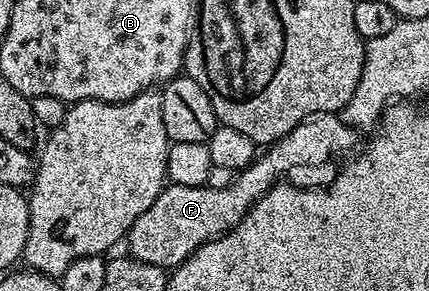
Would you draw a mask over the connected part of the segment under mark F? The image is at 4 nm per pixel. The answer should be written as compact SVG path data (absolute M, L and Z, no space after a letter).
M318 113L314 117L302 121L288 135L275 141L265 151L255 156L253 163L237 174L235 181L213 189L207 183L200 187L184 187L167 184L162 194L132 223L124 238L129 256L138 261L152 263L152 267L160 267L173 271L194 254L199 247L214 241L224 233L230 232L244 219L244 215L273 185L283 180L285 173L298 169L301 165L322 165L341 153L349 154L355 148L355 130L350 129L340 119L338 113Z

